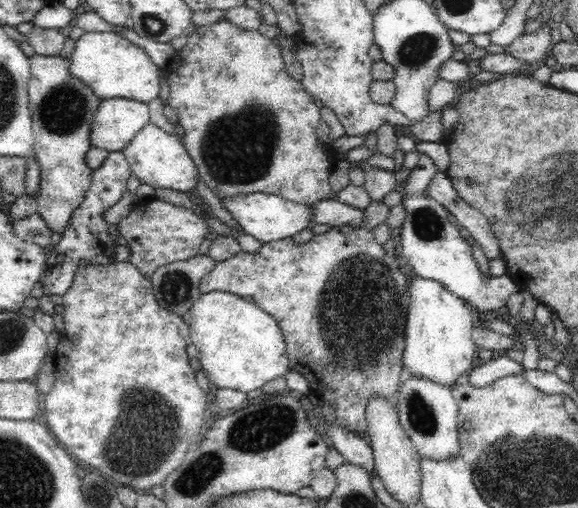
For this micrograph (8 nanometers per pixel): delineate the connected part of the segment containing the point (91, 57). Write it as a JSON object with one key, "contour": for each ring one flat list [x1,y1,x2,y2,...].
{"contour":[[111,31,81,35,71,53,69,72,103,100,125,98,145,104,159,97,160,78,167,77,167,69,155,66,145,50]]}

